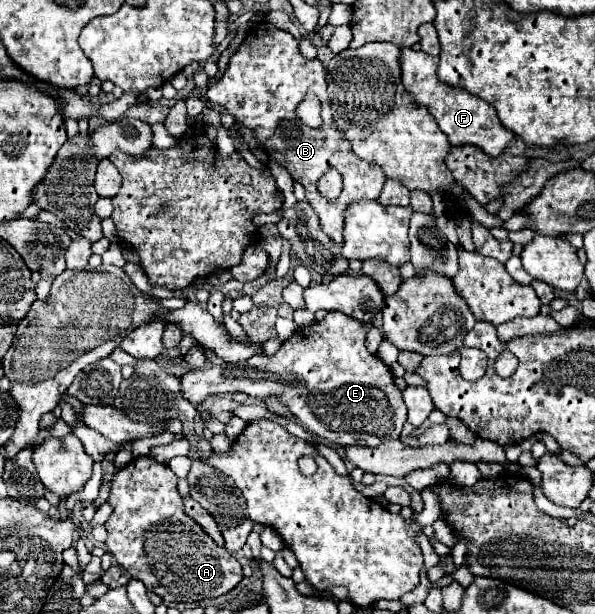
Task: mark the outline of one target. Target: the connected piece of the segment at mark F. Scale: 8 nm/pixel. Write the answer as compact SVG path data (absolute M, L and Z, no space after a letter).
M403 49L401 55L401 69L403 69L403 85L413 95L413 99L421 105L427 105L429 113L439 123L439 129L447 135L449 143L453 147L473 143L475 147L483 149L489 157L497 157L503 153L507 143L515 137L509 129L505 129L493 109L493 105L485 103L483 99L473 97L461 87L453 87L447 83L441 83L437 77L437 57L431 57L423 51Z

